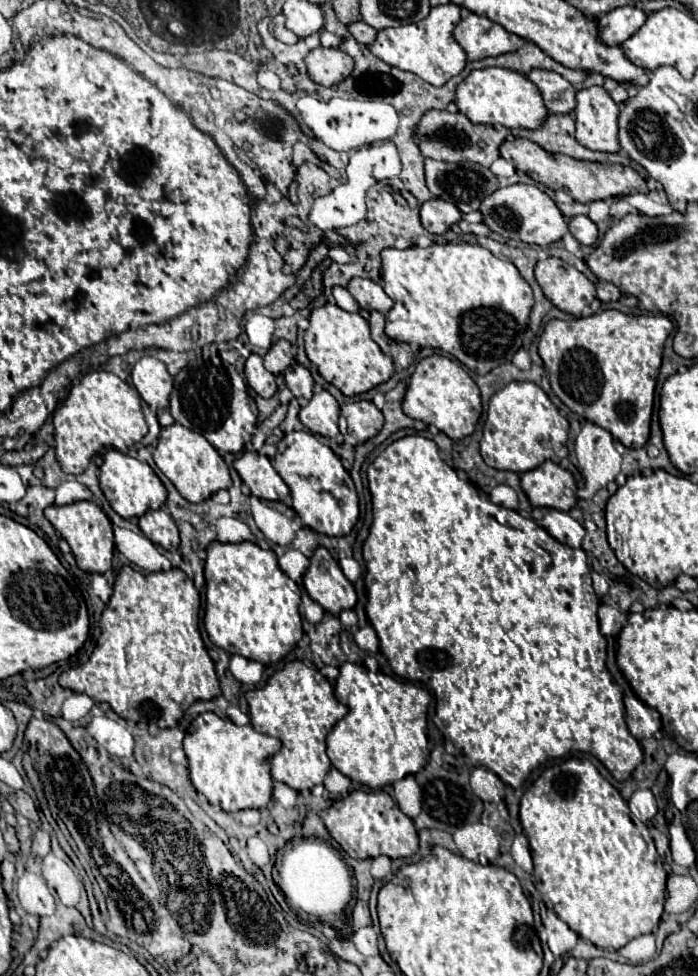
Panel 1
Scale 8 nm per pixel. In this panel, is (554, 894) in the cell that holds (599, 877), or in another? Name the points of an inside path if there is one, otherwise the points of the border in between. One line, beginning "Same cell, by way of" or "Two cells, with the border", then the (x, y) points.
Same cell, by way of (591, 903), (568, 901), (556, 893)

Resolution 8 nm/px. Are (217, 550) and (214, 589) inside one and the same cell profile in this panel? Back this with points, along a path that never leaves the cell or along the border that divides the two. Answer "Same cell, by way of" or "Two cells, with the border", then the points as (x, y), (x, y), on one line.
Same cell, by way of (215, 570)

